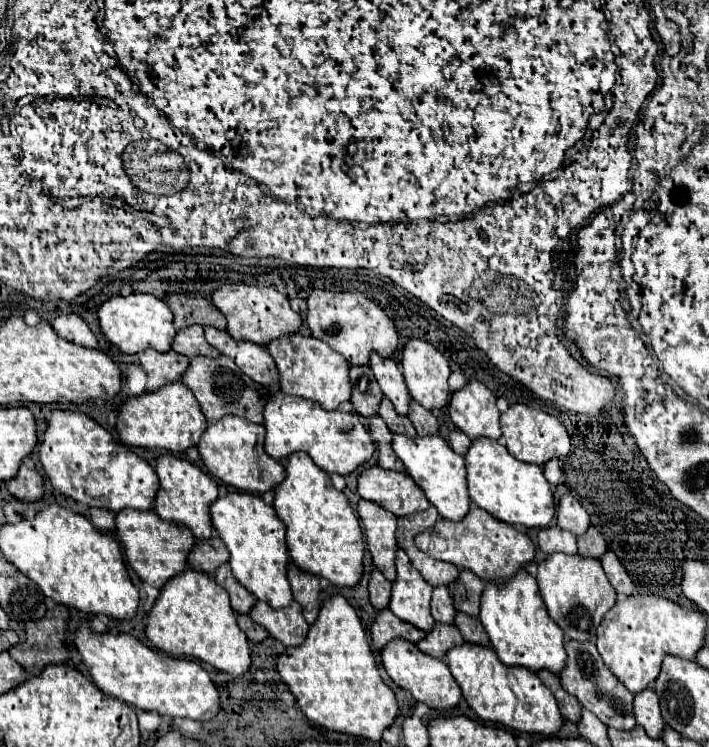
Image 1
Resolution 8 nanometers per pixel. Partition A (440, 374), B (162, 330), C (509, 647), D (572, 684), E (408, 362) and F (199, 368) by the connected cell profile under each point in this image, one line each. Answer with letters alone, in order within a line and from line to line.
A E
B
C
D
F

